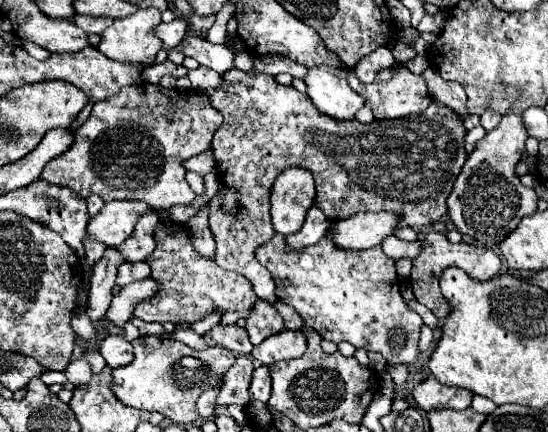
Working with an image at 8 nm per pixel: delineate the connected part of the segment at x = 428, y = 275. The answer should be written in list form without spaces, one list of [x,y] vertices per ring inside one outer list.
[[[428,231],[428,235],[422,241],[422,251],[420,251],[420,255],[416,255],[416,259],[412,259],[412,263],[414,263],[414,267],[412,267],[412,273],[410,273],[410,285],[414,289],[414,297],[422,305],[426,305],[438,319],[444,319],[450,313],[448,301],[442,297],[440,285],[438,285],[444,269],[458,267],[458,269],[466,271],[476,281],[492,279],[500,271],[500,259],[494,251],[478,249],[478,247],[468,245],[468,243],[450,243],[446,239],[446,235],[442,235],[438,231]]]

